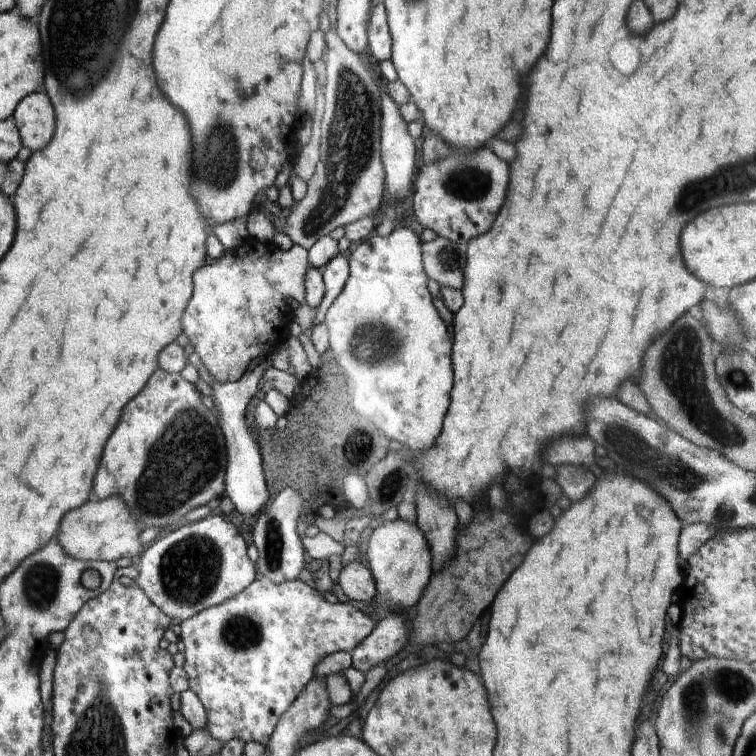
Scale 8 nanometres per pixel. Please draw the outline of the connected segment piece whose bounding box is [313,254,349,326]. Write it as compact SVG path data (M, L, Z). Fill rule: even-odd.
M342 254L336 255L324 268L323 281L325 293L317 308L317 314L313 320L313 326L325 320L327 308L337 299L342 292L349 277L349 260Z

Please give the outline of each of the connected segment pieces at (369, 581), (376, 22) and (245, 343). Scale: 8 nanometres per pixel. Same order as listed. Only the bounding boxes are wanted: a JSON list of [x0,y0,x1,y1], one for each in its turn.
[[339,561,377,604],[367,4,392,62],[181,239,310,383]]

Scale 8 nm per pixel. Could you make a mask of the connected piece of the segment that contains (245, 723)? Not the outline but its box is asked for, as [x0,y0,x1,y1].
[179,574,375,746]

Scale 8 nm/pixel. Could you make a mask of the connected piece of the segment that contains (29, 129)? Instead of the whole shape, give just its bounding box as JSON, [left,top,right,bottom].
[12,91,57,152]

